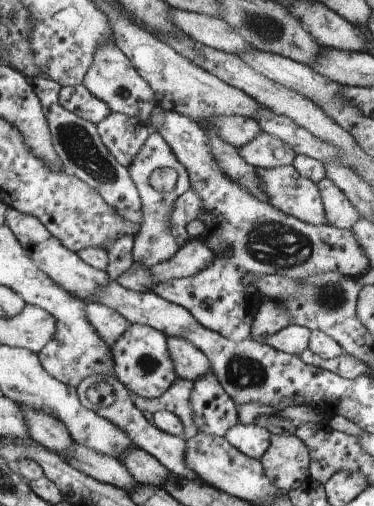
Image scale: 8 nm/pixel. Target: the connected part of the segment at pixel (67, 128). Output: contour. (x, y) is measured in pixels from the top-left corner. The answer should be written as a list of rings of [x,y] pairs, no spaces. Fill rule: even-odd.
[[[40,75],[32,81],[35,92],[39,94],[43,102],[44,113],[47,114],[48,126],[52,132],[54,150],[58,152],[63,162],[63,170],[90,184],[94,190],[98,190],[102,197],[120,212],[126,220],[132,220],[142,225],[144,222],[143,201],[139,194],[139,186],[132,179],[129,168],[120,164],[108,150],[100,136],[98,126],[91,121],[84,120],[74,112],[69,112],[61,104],[61,89],[63,88],[56,80]]]

